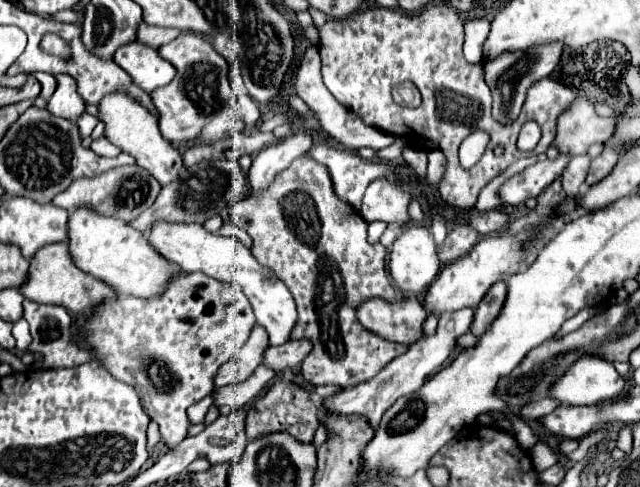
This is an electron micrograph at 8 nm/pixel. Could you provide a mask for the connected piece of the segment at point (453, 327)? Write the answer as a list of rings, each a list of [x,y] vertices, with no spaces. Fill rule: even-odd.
[[[457,309],[453,313],[443,313],[439,317],[439,325],[437,325],[437,331],[433,335],[427,335],[423,337],[421,341],[409,345],[409,351],[397,359],[393,359],[377,377],[357,385],[357,387],[351,387],[351,389],[343,389],[341,393],[333,395],[331,399],[325,399],[319,405],[319,409],[325,409],[326,412],[346,415],[346,414],[363,414],[367,417],[369,425],[373,425],[373,431],[379,427],[381,423],[381,417],[383,413],[403,395],[409,395],[409,393],[415,393],[429,377],[431,373],[437,373],[445,361],[455,353],[455,347],[457,347],[457,337],[465,335],[469,329],[471,329],[471,323],[473,323],[473,313],[475,309]]]

